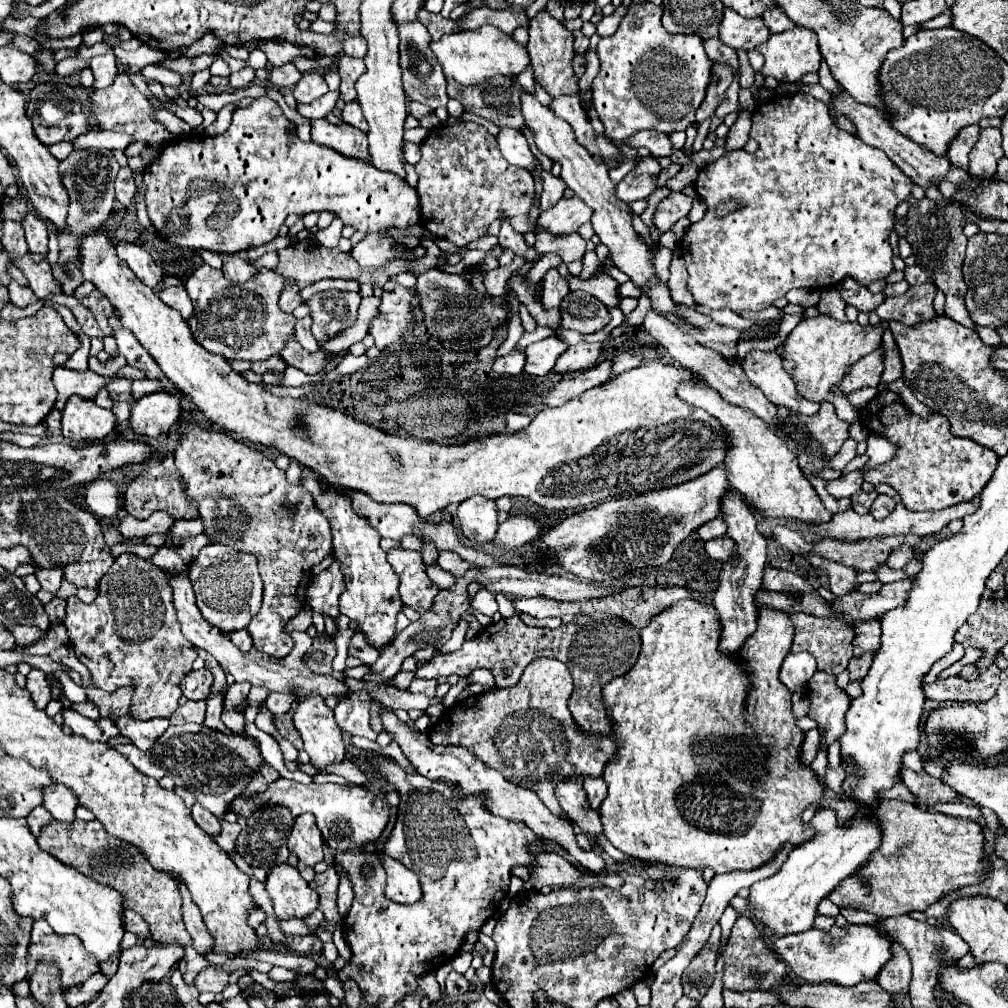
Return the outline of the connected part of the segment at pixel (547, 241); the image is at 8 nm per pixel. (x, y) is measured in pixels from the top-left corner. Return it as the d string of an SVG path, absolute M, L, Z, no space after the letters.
M537 232L535 234L535 250L541 254L553 252L559 254L565 264L573 260L581 260L585 254L585 240L579 234L549 234Z

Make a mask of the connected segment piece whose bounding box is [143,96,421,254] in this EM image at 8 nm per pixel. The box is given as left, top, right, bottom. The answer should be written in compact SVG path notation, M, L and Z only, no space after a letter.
M261 96L251 106L237 108L231 126L219 136L187 136L173 140L161 150L159 158L143 170L147 188L145 202L155 230L175 248L237 254L271 242L279 234L287 214L303 216L327 210L337 214L343 224L353 226L363 234L375 232L377 228L405 228L419 224L421 212L417 208L417 190L405 180L391 172L381 172L369 162L341 156L333 152L333 148L303 142L299 136L291 136L291 128L293 122L283 114L279 104Z

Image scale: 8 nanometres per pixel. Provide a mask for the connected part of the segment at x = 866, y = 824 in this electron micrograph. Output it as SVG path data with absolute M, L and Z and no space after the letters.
M861 808L861 814L857 814L845 826L837 824L833 810L819 810L811 820L813 828L815 828L815 836L813 836L815 840L809 840L809 844L801 844L795 850L791 850L787 862L773 876L759 880L757 884L751 884L749 896L747 896L751 920L763 924L765 928L775 932L777 936L787 936L787 934L797 934L797 932L809 930L813 926L813 920L815 920L817 904L841 880L845 880L845 876L851 876L853 872L857 872L857 868L861 868L861 864L865 864L865 860L869 860L869 854L873 852L873 848L877 848L877 840L881 840L881 832L877 832L877 824L873 824L873 820L869 820L869 814L865 814L863 810L865 808Z

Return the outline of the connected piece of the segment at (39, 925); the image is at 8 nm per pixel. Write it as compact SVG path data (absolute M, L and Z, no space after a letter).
M37 920L33 924L33 932L31 932L31 944L29 944L29 958L27 958L27 970L29 970L29 978L35 972L35 964L37 962L53 962L61 974L61 988L71 988L77 986L81 982L85 982L91 974L97 972L97 958L89 952L85 952L81 940L77 940L77 936L61 936L55 934L49 926L45 926L45 920Z

